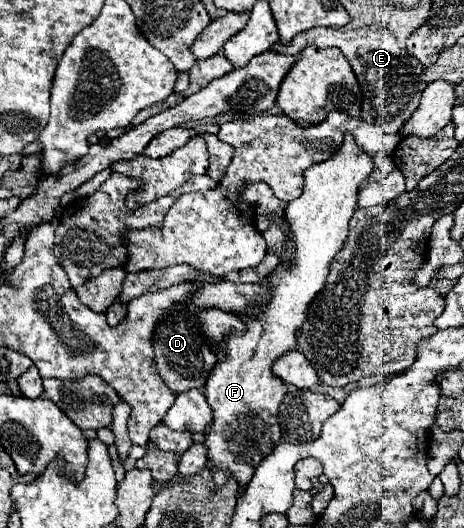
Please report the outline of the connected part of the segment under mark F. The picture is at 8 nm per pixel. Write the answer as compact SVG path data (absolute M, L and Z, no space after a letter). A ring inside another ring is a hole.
M345 134L339 152L329 160L311 166L305 172L303 194L285 206L295 242L295 254L289 258L291 266L285 268L279 264L277 270L263 280L273 286L273 298L265 310L253 306L255 318L243 316L247 332L243 336L227 338L225 360L213 368L205 386L205 396L213 408L213 424L209 426L209 432L205 432L205 446L207 458L213 464L215 484L225 484L231 474L243 490L257 464L271 454L281 440L277 412L287 388L281 380L275 380L271 364L277 356L295 348L295 330L305 322L309 302L325 284L329 262L347 240L347 226L357 208L357 188L371 170L373 156L365 150L361 152L355 138Z

